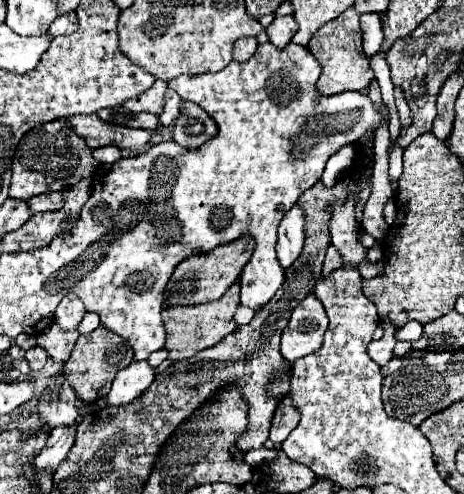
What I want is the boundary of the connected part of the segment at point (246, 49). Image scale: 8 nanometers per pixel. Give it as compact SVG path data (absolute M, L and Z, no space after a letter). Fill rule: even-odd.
M251 36L249 38L239 38L233 46L233 60L245 62L255 54L255 50L257 50L257 40L255 38L251 38Z

